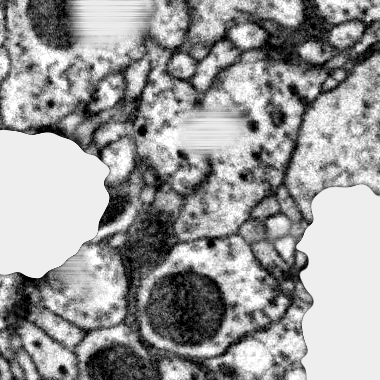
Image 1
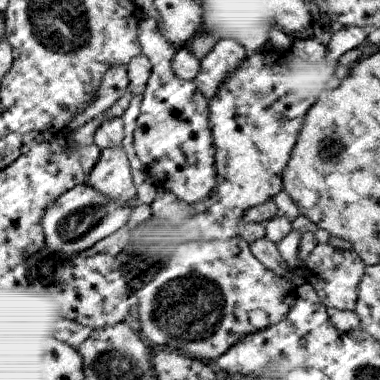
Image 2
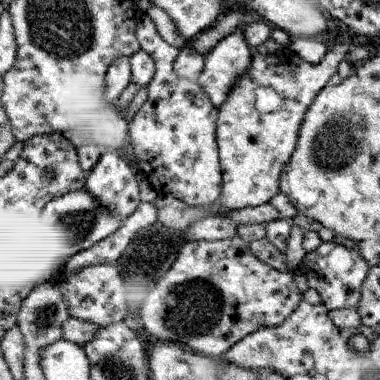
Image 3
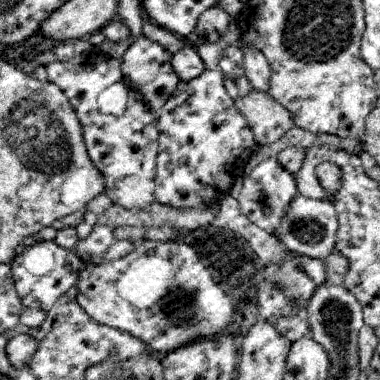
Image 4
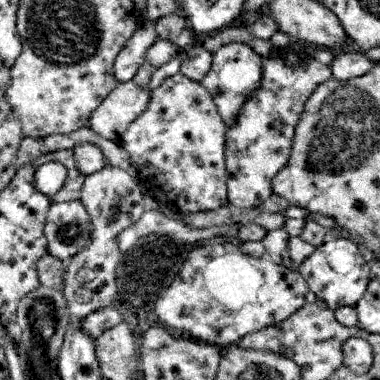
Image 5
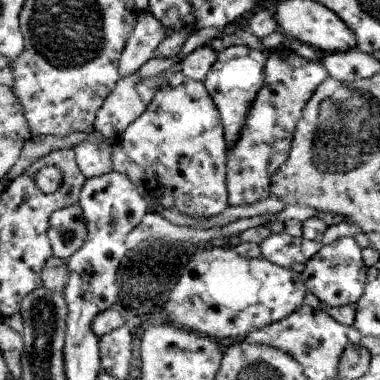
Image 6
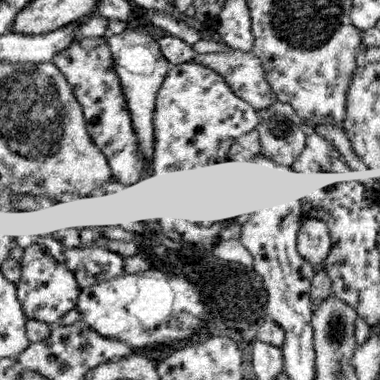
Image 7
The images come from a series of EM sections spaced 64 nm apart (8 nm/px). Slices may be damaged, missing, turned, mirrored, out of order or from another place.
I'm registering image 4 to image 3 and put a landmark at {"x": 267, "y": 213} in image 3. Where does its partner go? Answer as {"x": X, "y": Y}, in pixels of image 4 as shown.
{"x": 112, "y": 213}

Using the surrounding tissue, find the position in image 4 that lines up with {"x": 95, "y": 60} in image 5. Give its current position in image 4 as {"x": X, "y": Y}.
{"x": 284, "y": 60}

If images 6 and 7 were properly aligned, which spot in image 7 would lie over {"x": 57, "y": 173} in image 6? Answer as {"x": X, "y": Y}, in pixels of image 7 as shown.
{"x": 321, "y": 167}

